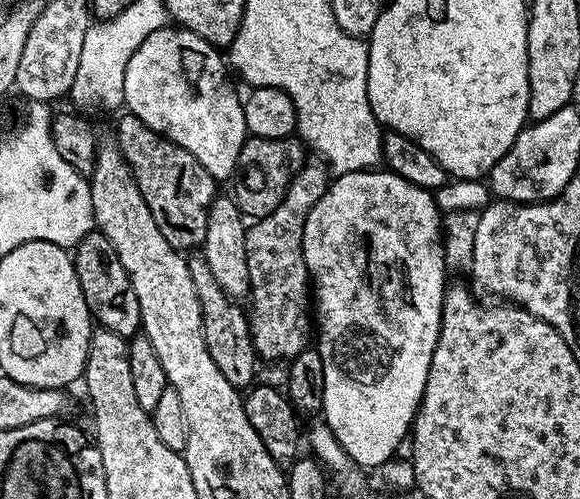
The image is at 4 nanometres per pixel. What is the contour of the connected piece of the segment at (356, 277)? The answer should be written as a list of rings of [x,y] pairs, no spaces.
[[[371,169],[369,171],[353,171],[337,176],[327,186],[324,197],[312,205],[312,213],[308,213],[308,221],[304,221],[304,261],[310,274],[312,284],[312,303],[316,308],[316,346],[324,361],[324,401],[321,414],[324,421],[336,433],[336,441],[344,445],[344,453],[352,457],[363,469],[380,469],[389,459],[399,454],[398,446],[402,438],[411,434],[414,416],[422,404],[424,385],[428,381],[428,369],[432,365],[432,353],[436,350],[436,341],[442,324],[442,302],[448,286],[448,270],[443,251],[443,216],[437,205],[435,196],[425,191],[420,185],[412,185],[412,181],[404,181],[404,177],[394,174],[389,169]]]

